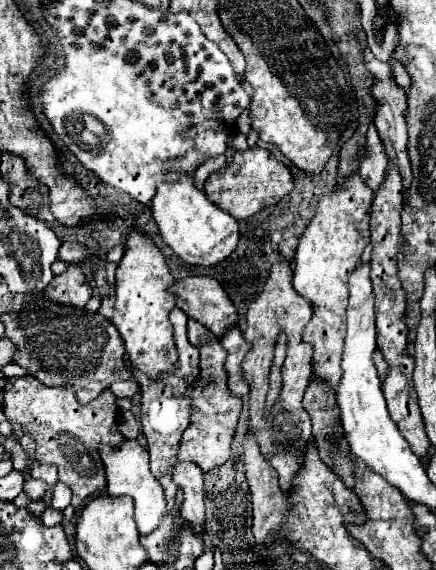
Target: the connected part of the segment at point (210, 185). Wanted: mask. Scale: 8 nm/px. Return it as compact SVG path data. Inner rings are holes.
M264 148L234 150L232 162L224 170L212 172L204 184L206 196L216 206L220 206L228 214L232 214L236 220L250 218L252 214L260 212L262 208L280 202L280 198L284 194L288 194L292 188L294 188L292 172Z

